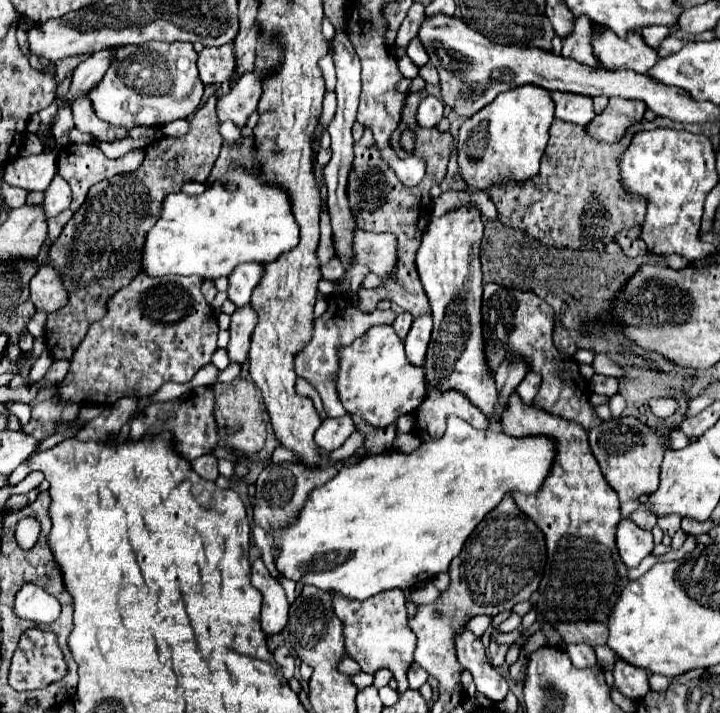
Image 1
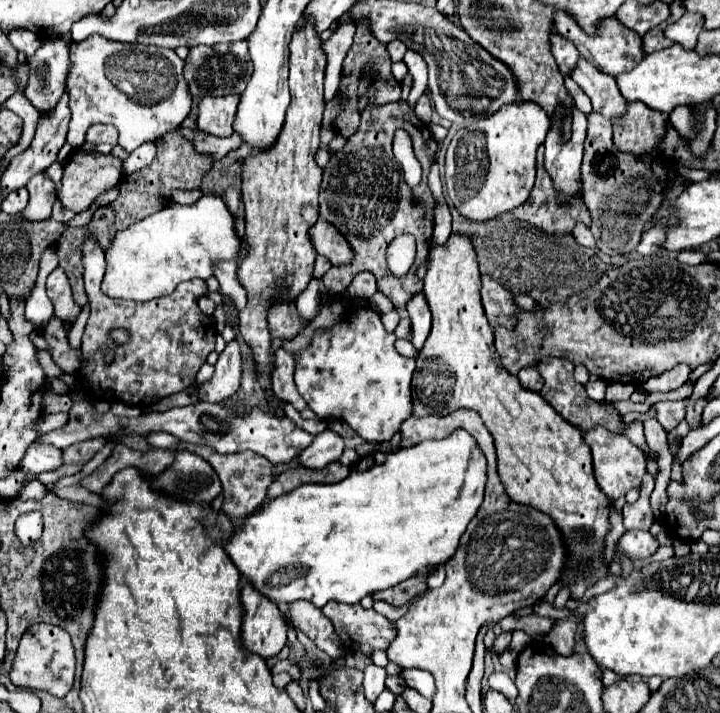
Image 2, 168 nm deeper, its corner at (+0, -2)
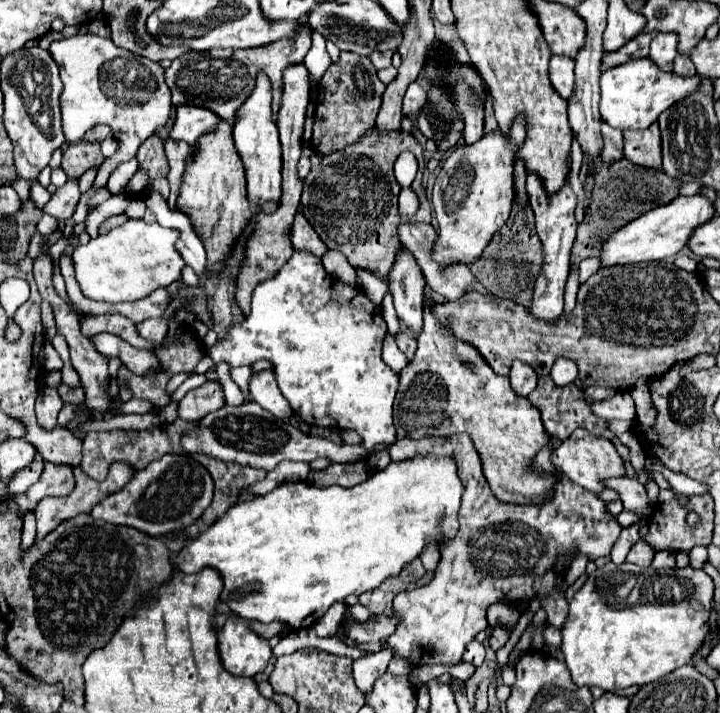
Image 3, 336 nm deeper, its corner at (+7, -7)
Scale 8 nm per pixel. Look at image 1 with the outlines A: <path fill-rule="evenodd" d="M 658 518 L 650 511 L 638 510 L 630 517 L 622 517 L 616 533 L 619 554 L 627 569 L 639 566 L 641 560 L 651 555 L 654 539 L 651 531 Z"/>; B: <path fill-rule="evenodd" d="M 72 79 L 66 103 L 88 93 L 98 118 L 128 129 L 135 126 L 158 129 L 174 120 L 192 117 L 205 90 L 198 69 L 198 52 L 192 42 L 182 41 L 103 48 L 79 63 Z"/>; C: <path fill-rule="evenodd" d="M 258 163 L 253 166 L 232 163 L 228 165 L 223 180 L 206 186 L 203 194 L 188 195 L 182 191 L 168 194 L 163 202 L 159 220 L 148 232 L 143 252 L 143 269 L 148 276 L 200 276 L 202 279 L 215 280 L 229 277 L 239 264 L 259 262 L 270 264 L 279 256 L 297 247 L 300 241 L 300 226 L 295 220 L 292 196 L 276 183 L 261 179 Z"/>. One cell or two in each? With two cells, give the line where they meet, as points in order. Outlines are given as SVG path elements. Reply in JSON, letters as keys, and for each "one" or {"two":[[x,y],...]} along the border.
{"A":{"two":[[630,516],[639,526],[650,531]]},"B":{"two":[[117,48],[115,58],[88,93]]},"C":"one"}

